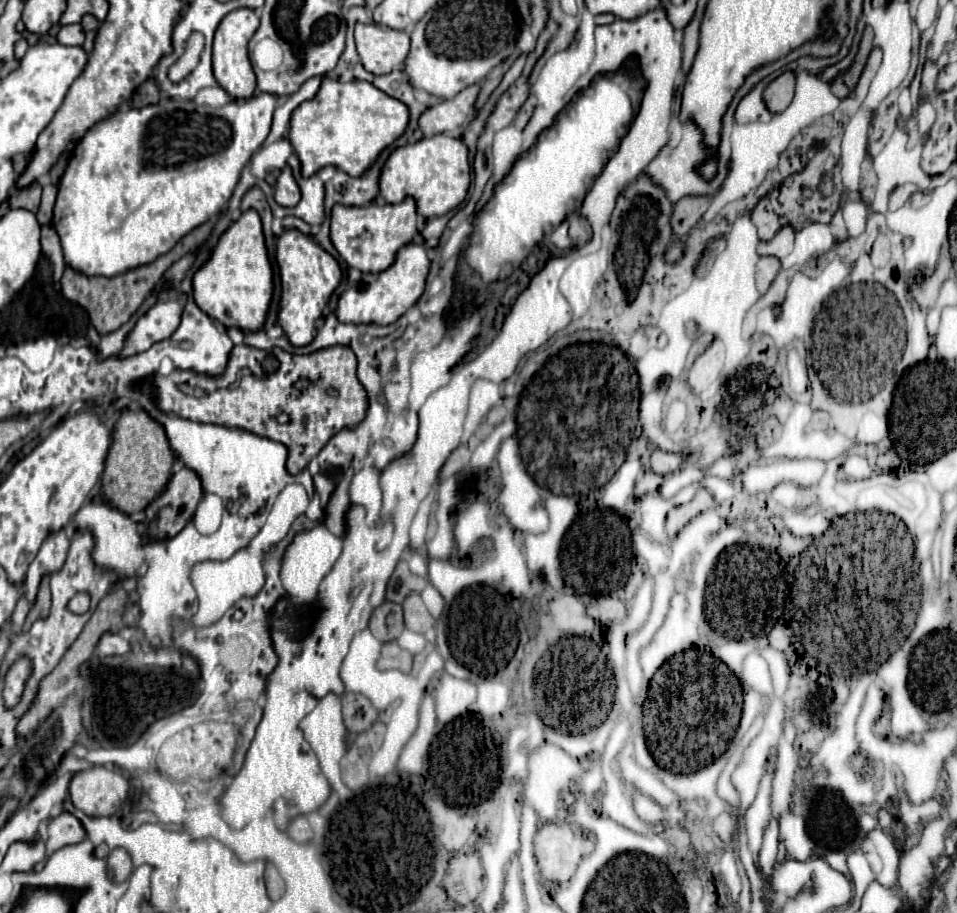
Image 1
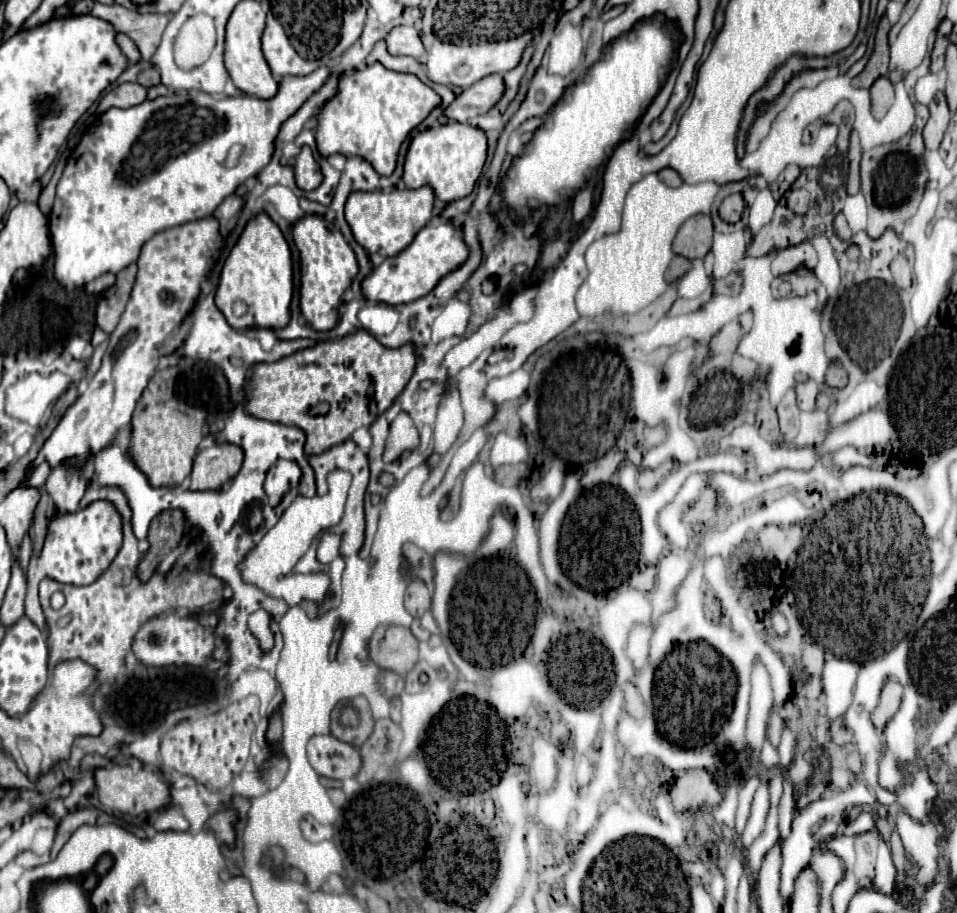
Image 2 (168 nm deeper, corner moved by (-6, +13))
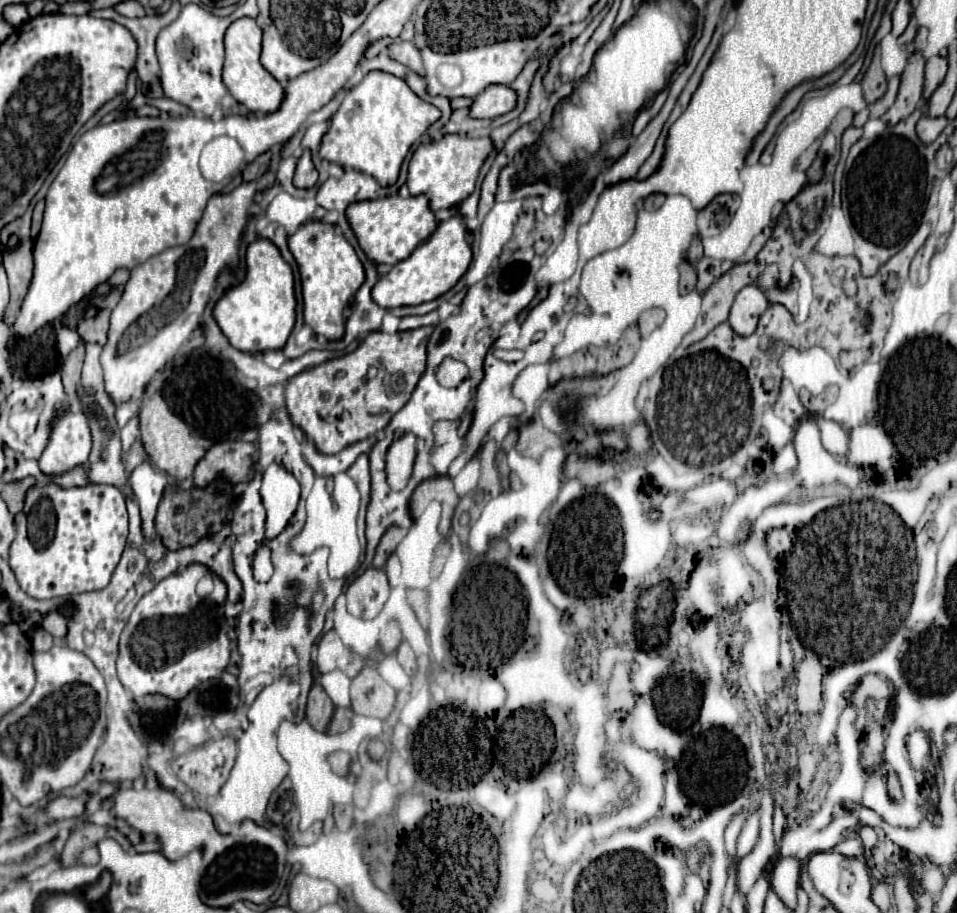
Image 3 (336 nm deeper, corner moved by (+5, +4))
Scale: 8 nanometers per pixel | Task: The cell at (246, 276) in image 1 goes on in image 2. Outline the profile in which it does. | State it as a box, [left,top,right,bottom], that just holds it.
[216,213,294,331]

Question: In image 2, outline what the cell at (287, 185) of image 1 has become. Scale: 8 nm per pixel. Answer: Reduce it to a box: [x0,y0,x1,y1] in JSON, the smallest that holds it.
[294,145,324,191]

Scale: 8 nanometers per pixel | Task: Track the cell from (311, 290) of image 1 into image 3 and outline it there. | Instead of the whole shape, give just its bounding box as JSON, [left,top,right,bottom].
[289,222,365,338]

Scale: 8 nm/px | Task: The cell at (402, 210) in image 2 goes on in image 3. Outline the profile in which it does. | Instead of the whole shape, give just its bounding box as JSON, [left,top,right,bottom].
[347,194,437,264]

